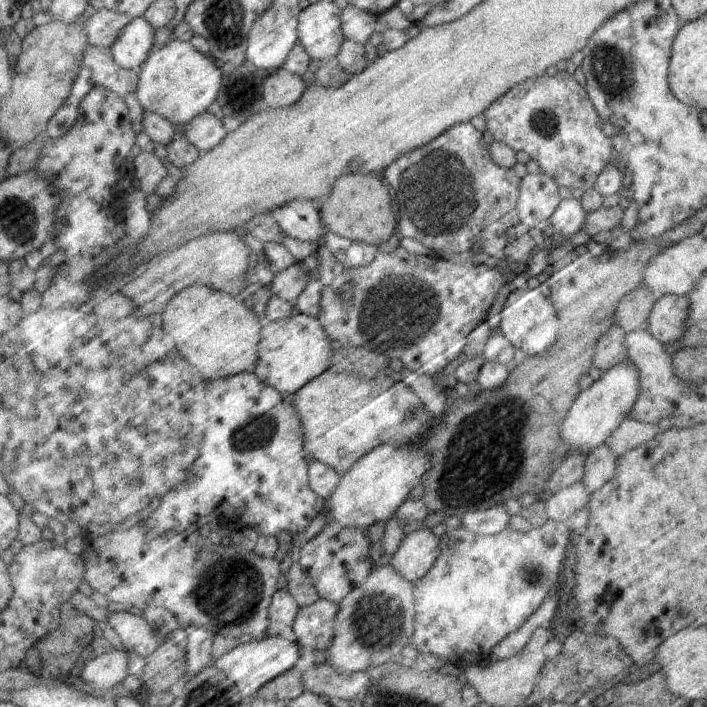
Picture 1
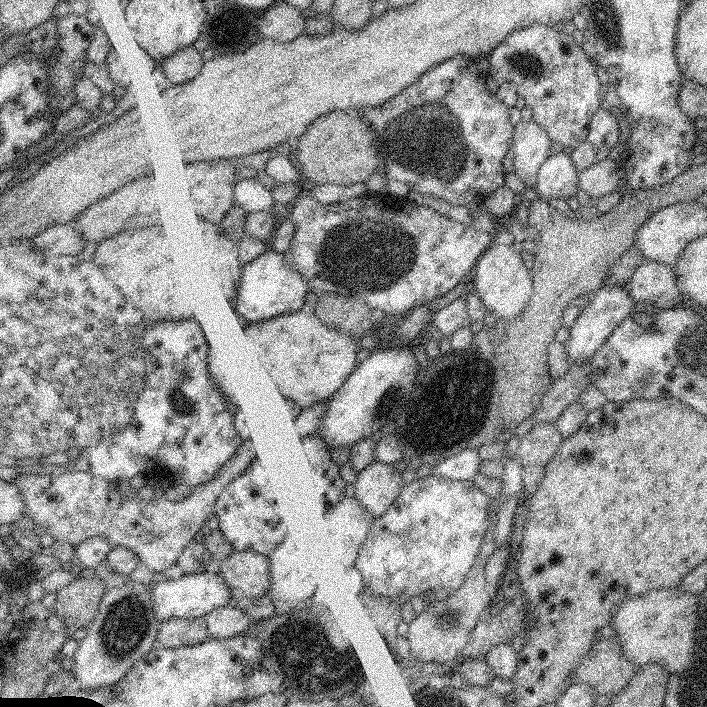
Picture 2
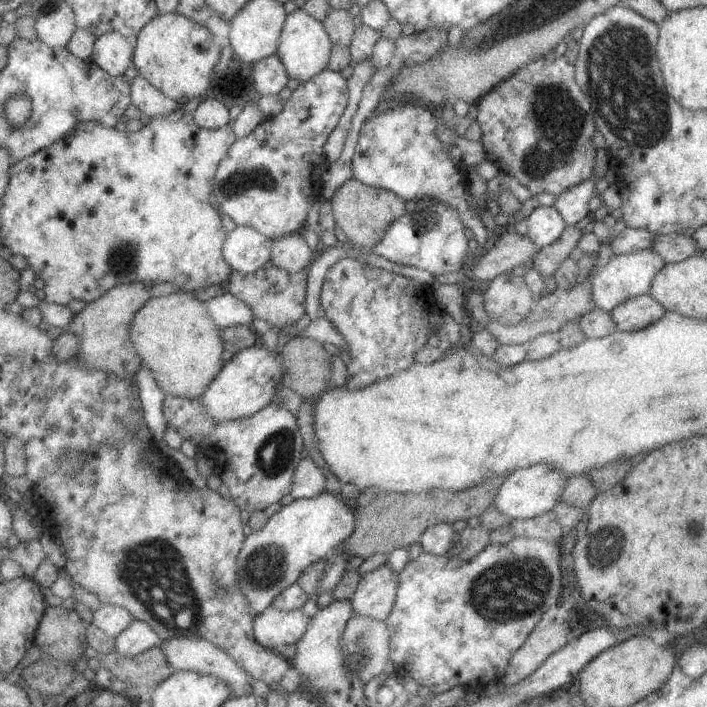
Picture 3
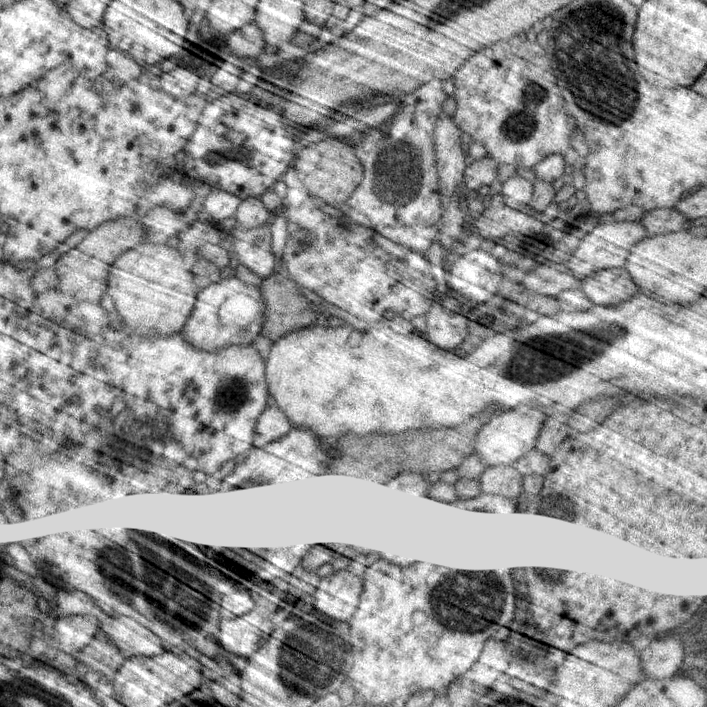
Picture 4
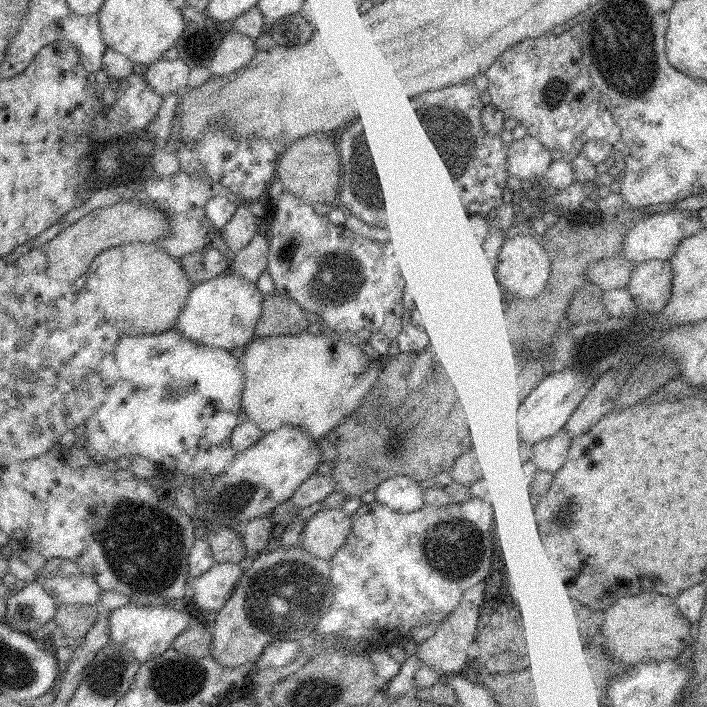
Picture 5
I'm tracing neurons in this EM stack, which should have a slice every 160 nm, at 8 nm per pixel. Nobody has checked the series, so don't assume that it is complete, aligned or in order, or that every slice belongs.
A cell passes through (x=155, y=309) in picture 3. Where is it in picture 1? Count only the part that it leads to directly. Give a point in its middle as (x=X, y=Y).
(x=218, y=332)

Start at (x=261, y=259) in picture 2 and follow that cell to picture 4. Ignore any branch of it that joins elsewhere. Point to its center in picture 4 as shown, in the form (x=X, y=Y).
(x=229, y=312)

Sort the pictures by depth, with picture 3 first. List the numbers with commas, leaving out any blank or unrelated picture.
3, 4, 5, 1, 2

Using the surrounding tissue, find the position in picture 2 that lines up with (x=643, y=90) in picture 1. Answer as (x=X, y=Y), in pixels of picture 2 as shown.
(x=639, y=53)

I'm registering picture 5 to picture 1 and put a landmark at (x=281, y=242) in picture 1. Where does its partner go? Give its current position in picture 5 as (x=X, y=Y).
(x=236, y=196)

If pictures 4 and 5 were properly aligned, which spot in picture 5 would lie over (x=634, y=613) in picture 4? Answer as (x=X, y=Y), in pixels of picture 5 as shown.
(x=654, y=569)

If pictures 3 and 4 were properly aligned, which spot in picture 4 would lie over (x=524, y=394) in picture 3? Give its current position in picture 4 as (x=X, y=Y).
(x=484, y=360)

